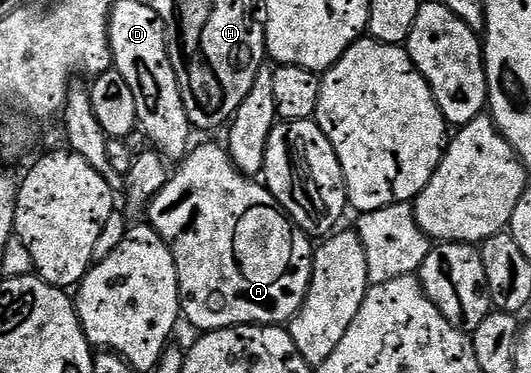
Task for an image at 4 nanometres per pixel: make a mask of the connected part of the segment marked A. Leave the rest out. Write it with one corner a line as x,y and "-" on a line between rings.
223,144
195,146
177,169
148,204
146,221
174,255
183,320
200,329
196,331
233,329
236,325
287,326
308,298
313,238
292,224
268,188
236,169

